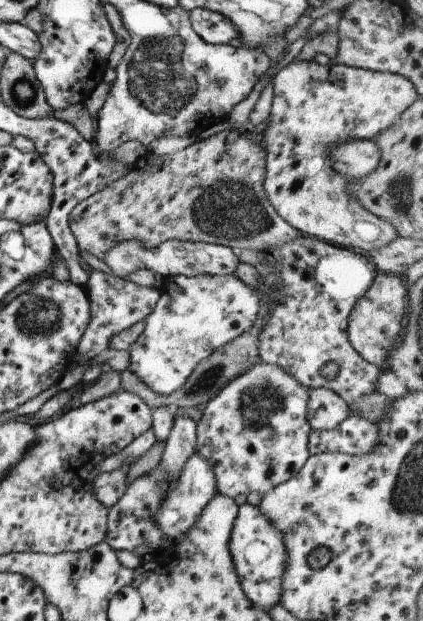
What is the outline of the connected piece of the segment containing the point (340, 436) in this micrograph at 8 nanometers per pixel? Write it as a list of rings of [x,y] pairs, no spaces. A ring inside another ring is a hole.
[[[350,415],[334,430],[315,431],[308,437],[310,455],[322,453],[346,453],[361,455],[371,452],[379,444],[380,429],[358,415]]]

